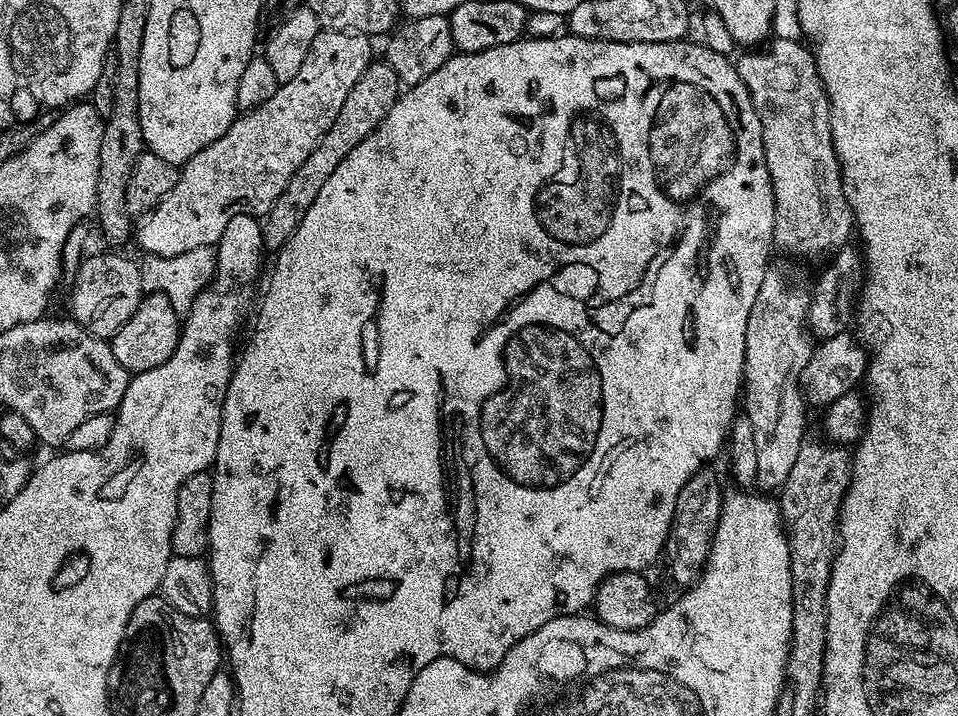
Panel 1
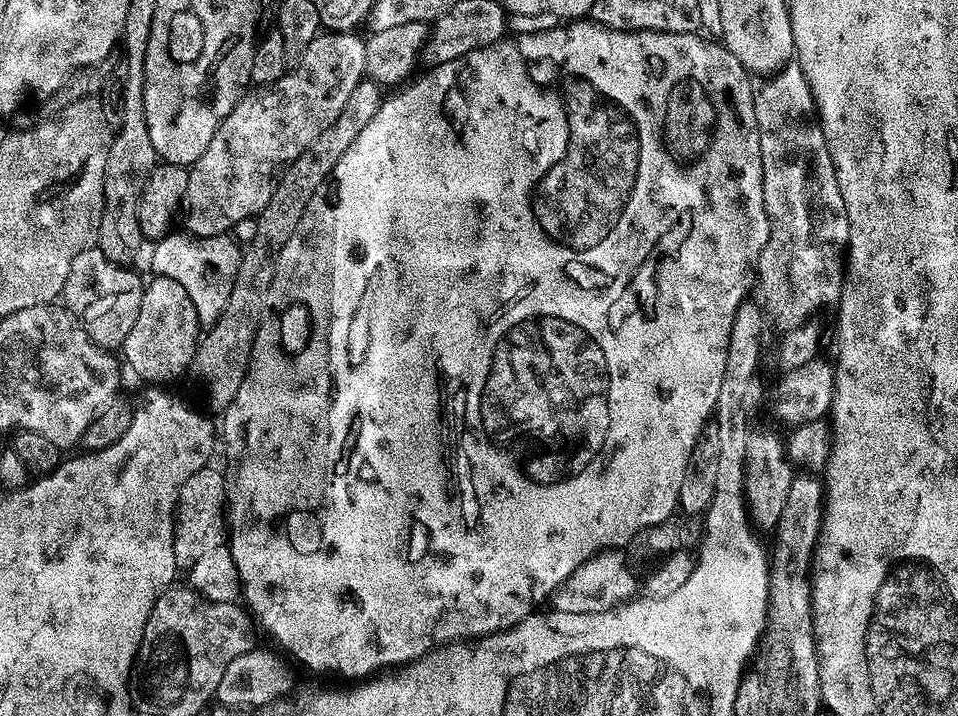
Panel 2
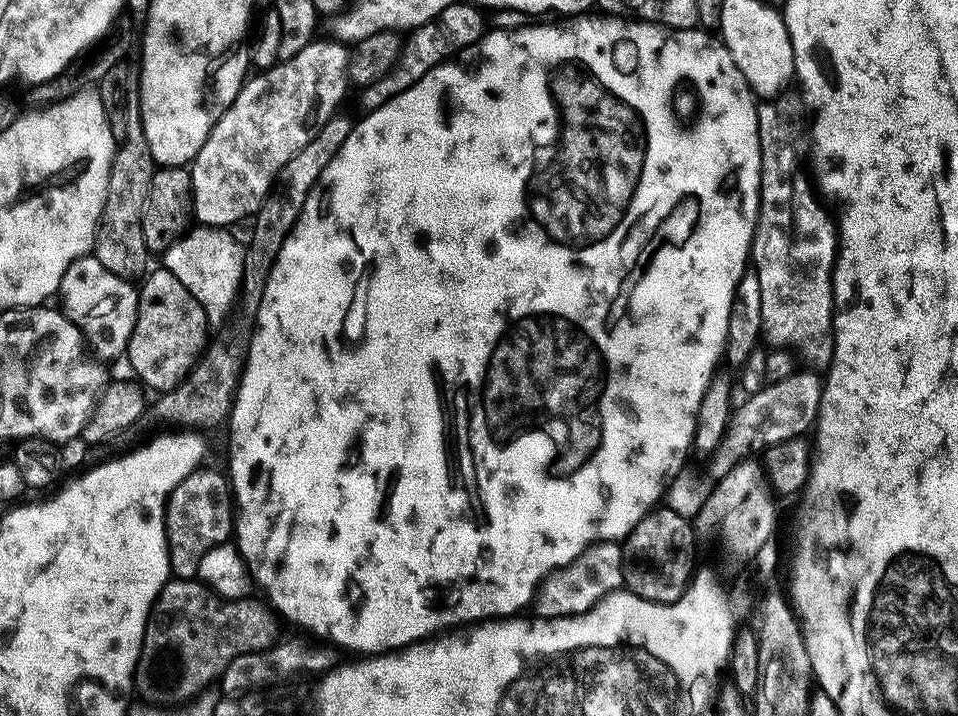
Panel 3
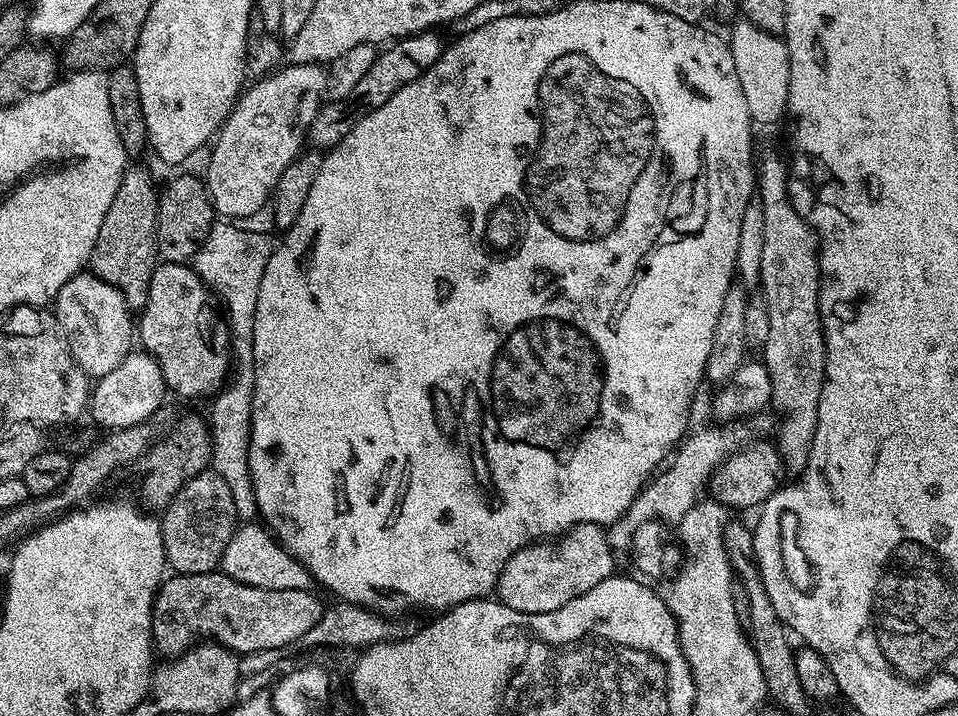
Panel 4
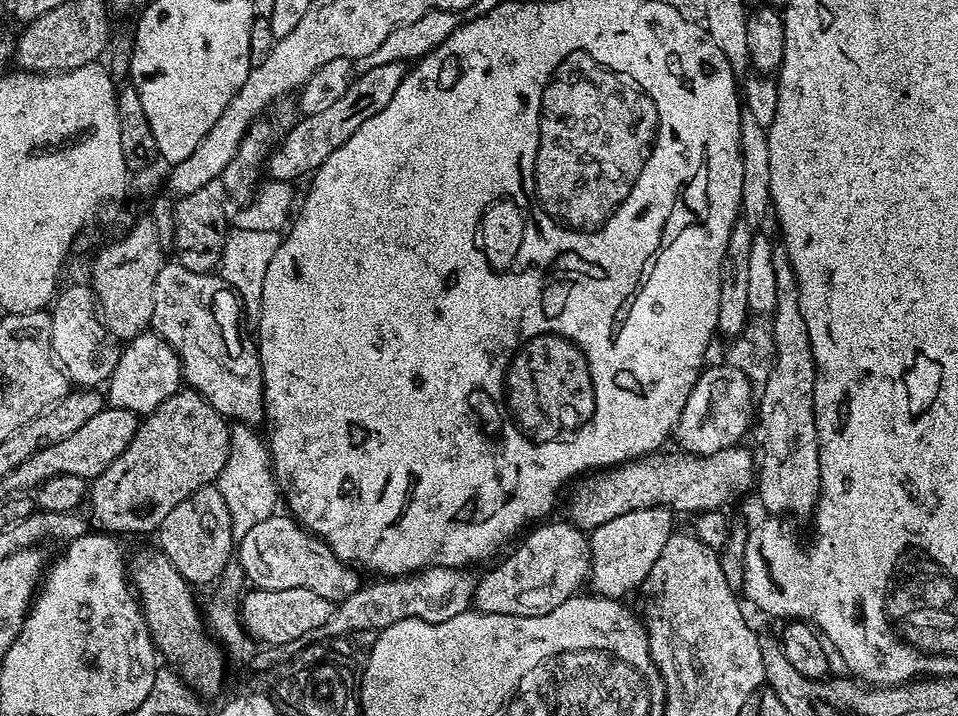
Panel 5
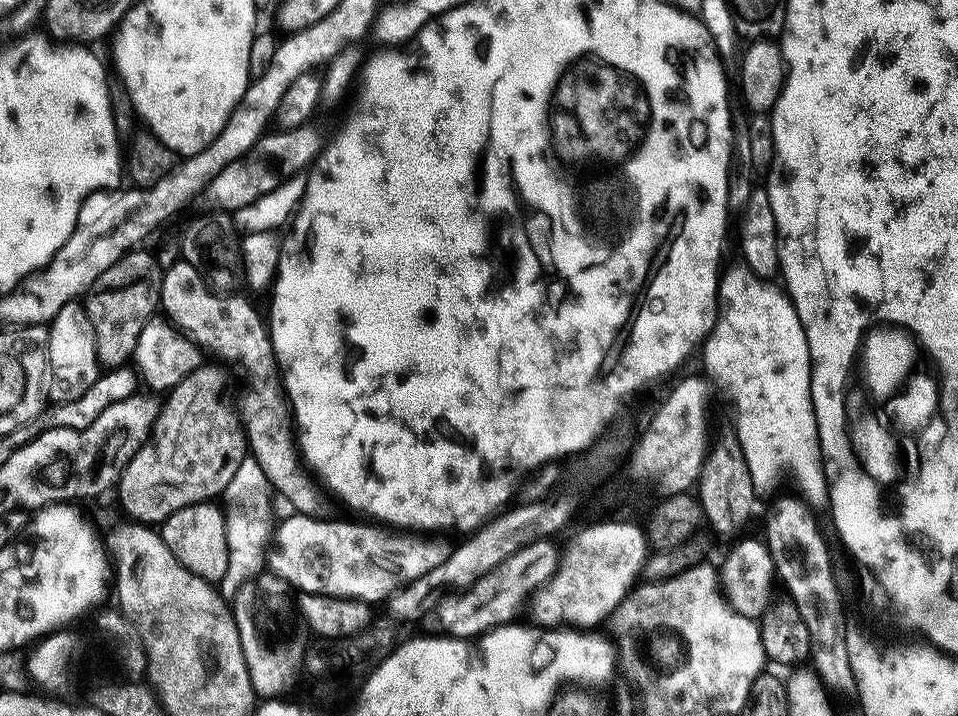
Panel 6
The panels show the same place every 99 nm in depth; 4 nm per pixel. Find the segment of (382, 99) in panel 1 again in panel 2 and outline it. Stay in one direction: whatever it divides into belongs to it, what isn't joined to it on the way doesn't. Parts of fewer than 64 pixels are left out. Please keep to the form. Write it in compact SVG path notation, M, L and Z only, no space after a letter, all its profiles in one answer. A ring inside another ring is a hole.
M364 78L361 84L353 83L338 118L334 118L334 122L330 122L330 126L326 126L326 130L322 130L322 134L318 134L318 138L314 138L314 142L310 142L310 146L306 146L306 150L302 150L302 154L298 154L298 158L294 158L279 173L270 202L266 202L263 210L256 213L253 240L241 251L240 265L232 280L226 306L198 344L199 363L208 364L204 372L204 380L208 383L208 404L217 414L223 413L232 403L244 380L248 358L252 353L252 340L256 337L258 306L264 302L282 246L290 234L294 234L298 218L302 218L314 190L318 190L331 177L338 158L346 154L350 142L358 138L362 126L366 126L366 122L370 122L370 118L374 118L380 109L380 91L381 85L371 78Z

